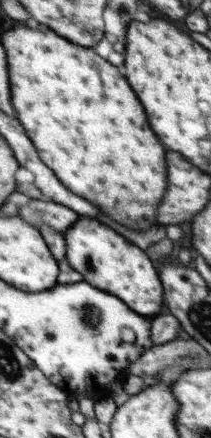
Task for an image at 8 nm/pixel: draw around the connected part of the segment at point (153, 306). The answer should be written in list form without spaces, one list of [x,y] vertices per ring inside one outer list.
[[[79,219],[64,235],[68,243],[66,257],[70,267],[80,271],[90,285],[102,291],[108,289],[108,293],[116,293],[116,297],[124,297],[124,301],[128,301],[128,305],[132,305],[136,313],[158,315],[158,311],[162,309],[164,289],[154,263],[142,249],[138,249],[134,243],[130,243],[110,227],[90,219]]]

